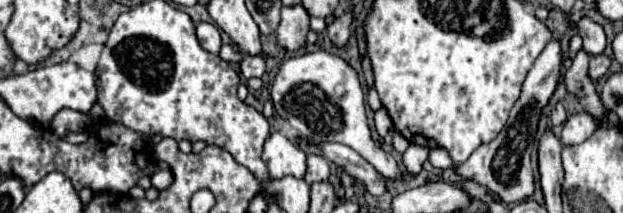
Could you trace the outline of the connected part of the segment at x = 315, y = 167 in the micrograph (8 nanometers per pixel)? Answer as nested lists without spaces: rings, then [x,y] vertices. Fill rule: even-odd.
[[[307,155],[307,173],[303,177],[307,183],[327,181],[329,179],[329,163],[321,155]]]

